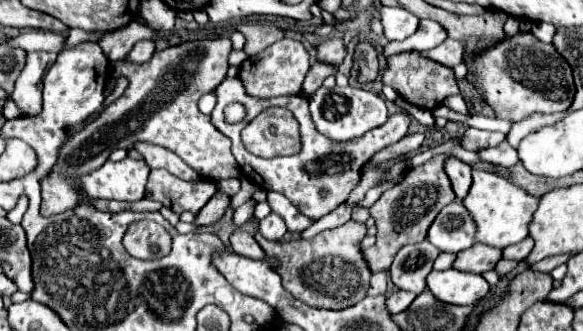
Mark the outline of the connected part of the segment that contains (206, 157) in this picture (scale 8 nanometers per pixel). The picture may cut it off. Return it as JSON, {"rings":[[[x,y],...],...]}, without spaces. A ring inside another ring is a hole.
{"rings":[[[219,37],[187,41],[155,51],[153,57],[141,65],[129,61],[111,63],[111,75],[125,75],[129,79],[129,87],[115,103],[103,109],[95,121],[91,121],[83,131],[73,133],[65,147],[61,147],[59,163],[43,181],[41,213],[51,217],[75,207],[75,203],[85,197],[71,185],[73,173],[79,171],[79,175],[85,175],[87,171],[101,167],[113,149],[121,145],[133,147],[137,141],[149,141],[171,149],[187,165],[195,167],[209,179],[221,181],[227,177],[239,177],[239,165],[231,155],[231,141],[221,135],[213,127],[211,117],[203,115],[197,107],[201,95],[213,91],[225,79],[229,51],[231,39]]]}

